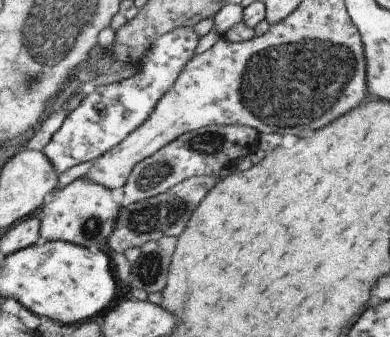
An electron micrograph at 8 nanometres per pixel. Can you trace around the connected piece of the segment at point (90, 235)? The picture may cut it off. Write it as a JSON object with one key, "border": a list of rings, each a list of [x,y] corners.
{"border":[[[85,176],[68,183],[62,189],[54,190],[40,210],[40,232],[43,241],[63,240],[91,250],[91,247],[105,245],[115,231],[121,204],[115,203],[111,189]]]}

